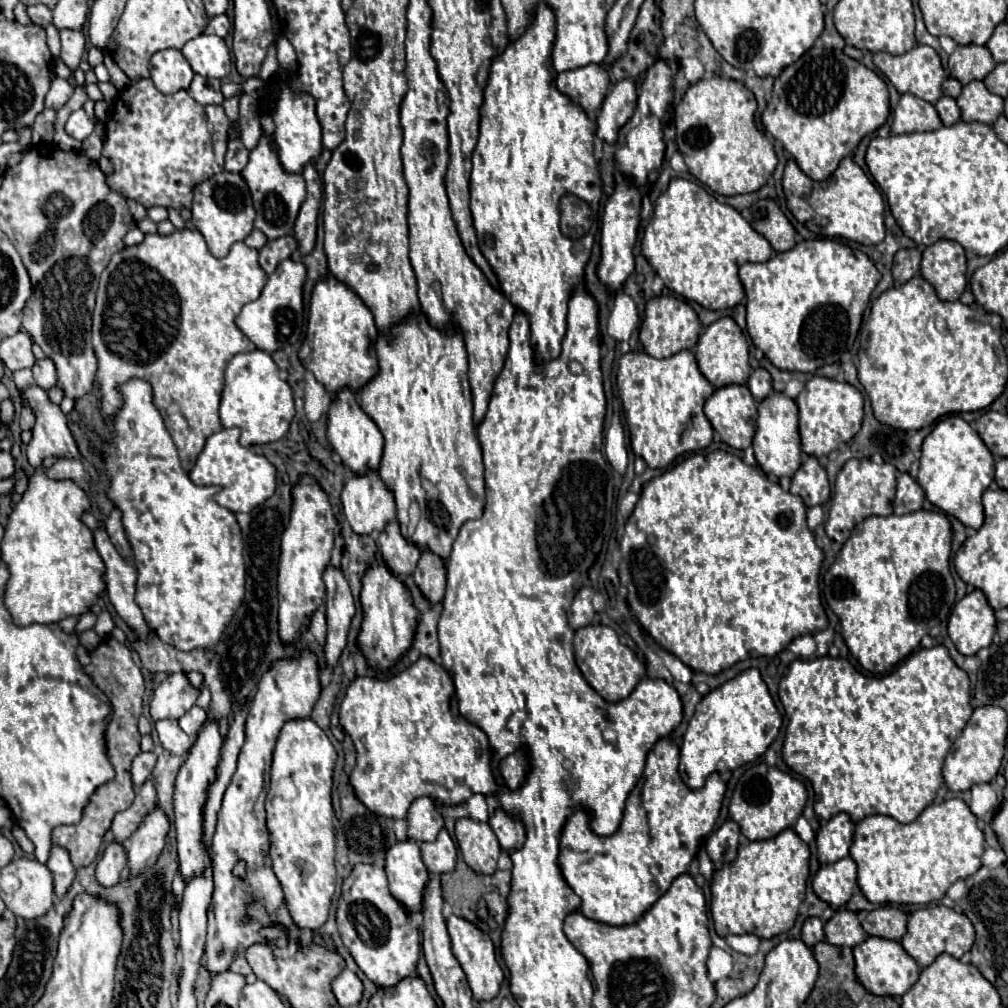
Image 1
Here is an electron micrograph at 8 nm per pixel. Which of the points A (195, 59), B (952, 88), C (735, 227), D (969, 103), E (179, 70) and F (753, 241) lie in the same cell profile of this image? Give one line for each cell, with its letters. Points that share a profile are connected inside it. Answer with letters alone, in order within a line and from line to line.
A
B
C F
D
E

